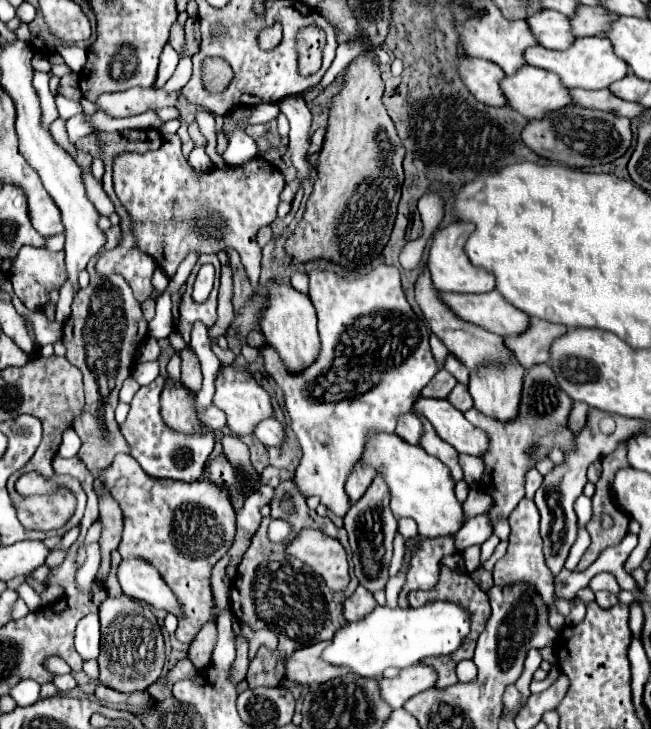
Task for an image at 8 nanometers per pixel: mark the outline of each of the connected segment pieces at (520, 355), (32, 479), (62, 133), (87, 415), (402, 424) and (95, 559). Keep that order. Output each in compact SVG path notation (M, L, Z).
M532 318L530 328L524 334L514 336L514 338L504 338L504 342L514 352L518 362L524 368L530 368L534 364L548 362L552 340L564 336L566 332L568 332L566 326Z
M30 472L30 474L24 474L18 482L16 482L16 488L22 496L34 496L34 494L50 494L54 492L58 486L66 486L74 492L74 496L78 498L78 506L76 506L76 512L74 516L68 520L68 524L59 529L56 533L63 536L70 528L74 528L80 520L82 520L82 514L84 514L84 506L86 506L86 494L80 486L80 482L72 476L50 476L50 478L44 478L40 476L38 472Z
M57 118L50 127L50 133L54 140L62 146L73 158L77 157L76 147L70 144L65 128L66 121L62 118Z
M112 226L106 232L106 246L88 262L90 284L80 288L74 296L72 314L64 324L64 344L66 344L66 360L80 368L84 374L84 392L86 406L84 412L74 420L72 428L82 440L82 448L78 456L86 462L88 470L96 476L100 470L108 468L118 452L128 454L128 442L120 434L120 428L114 420L114 410L118 406L118 392L122 382L132 374L132 364L136 360L136 348L148 338L148 322L140 310L140 302L134 300L132 288L128 282L112 274L108 278L100 278L96 272L96 260L116 248L122 240L120 226Z
M406 412L404 416L400 416L396 424L396 434L404 438L408 444L418 444L422 436L422 422L414 412Z
M94 542L86 548L86 560L78 570L78 584L82 590L88 590L92 586L98 574L98 568L100 568L100 548L98 548L98 542Z

